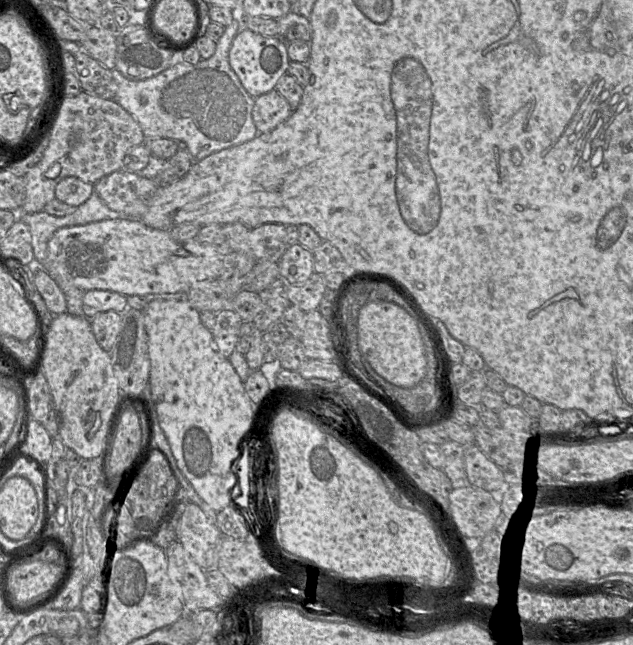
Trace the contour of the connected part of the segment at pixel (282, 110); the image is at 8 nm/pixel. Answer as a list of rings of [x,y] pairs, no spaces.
[[[273,89],[255,98],[252,118],[259,133],[269,132],[284,122],[292,113],[287,100]]]

